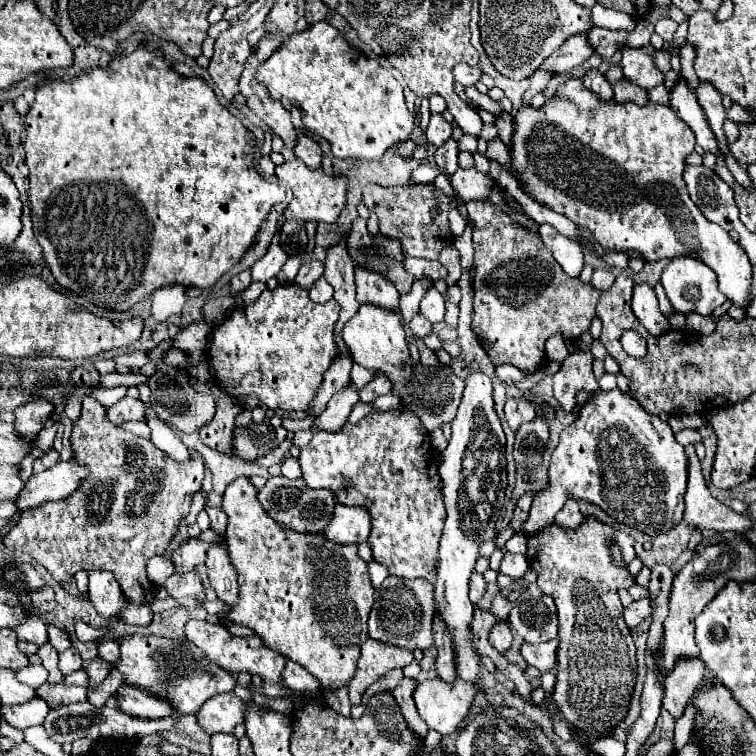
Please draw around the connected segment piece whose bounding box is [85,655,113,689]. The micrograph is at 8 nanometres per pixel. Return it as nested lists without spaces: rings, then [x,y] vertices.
[[[97,655],[85,669],[87,675],[89,675],[89,689],[97,689],[109,677],[111,669],[113,669],[113,665]]]

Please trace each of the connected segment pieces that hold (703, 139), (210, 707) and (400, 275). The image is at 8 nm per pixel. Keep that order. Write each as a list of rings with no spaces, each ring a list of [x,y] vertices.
[[[677,81],[677,85],[673,85],[671,107],[685,123],[689,123],[689,127],[693,129],[693,133],[697,137],[697,145],[701,145],[705,151],[717,155],[719,159],[723,159],[719,141],[717,141],[715,133],[709,129],[709,123],[705,119],[705,111],[701,109],[695,93],[687,87],[685,81]]]
[[[225,693],[211,697],[199,709],[199,725],[211,733],[233,733],[235,725],[245,721],[245,701],[235,693]]]
[[[357,217],[351,225],[347,237],[347,253],[355,267],[383,275],[397,287],[399,293],[407,293],[415,281],[415,277],[403,267],[403,245],[381,233],[371,235],[361,217]]]

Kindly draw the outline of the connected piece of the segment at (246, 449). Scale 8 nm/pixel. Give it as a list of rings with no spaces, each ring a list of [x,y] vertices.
[[[251,421],[247,427],[233,429],[233,455],[243,461],[255,461],[273,451],[287,437],[285,427],[273,427],[269,421],[255,423]]]

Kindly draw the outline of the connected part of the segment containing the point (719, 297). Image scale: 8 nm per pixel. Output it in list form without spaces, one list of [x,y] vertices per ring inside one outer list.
[[[675,257],[669,261],[669,265],[661,273],[661,285],[667,293],[667,299],[671,301],[673,309],[679,313],[695,311],[699,315],[711,315],[713,309],[723,305],[727,297],[717,287],[717,277],[713,269],[709,269],[705,263],[697,261],[695,257]]]

